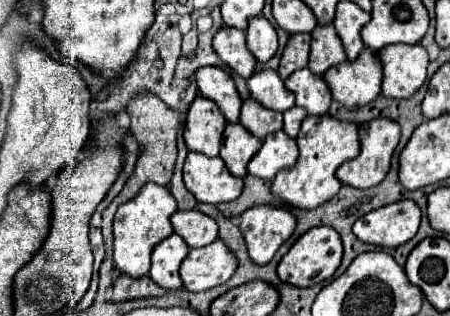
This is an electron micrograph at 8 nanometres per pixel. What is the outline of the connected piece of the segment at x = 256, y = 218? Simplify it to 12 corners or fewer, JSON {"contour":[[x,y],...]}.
{"contour":[[258,205],[240,215],[250,259],[266,265],[296,217]]}

